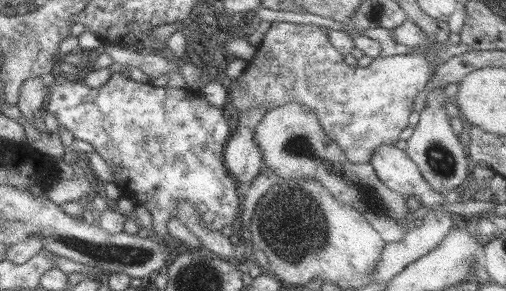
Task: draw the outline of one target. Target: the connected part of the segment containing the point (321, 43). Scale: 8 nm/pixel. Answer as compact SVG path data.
M273 22L253 56L246 62L240 76L226 88L226 98L237 114L245 113L249 107L263 109L263 112L277 108L289 101L297 101L313 111L325 136L333 142L351 164L369 162L371 153L379 145L394 145L399 132L407 126L413 98L429 80L433 68L441 64L443 57L427 57L425 53L389 55L375 57L367 66L347 65L342 56L327 41L327 28L314 25Z

